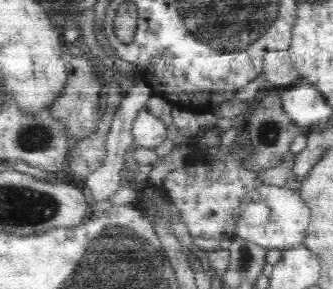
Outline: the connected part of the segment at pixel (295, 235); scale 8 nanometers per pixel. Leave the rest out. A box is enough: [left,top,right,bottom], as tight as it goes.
[236,184,310,249]

